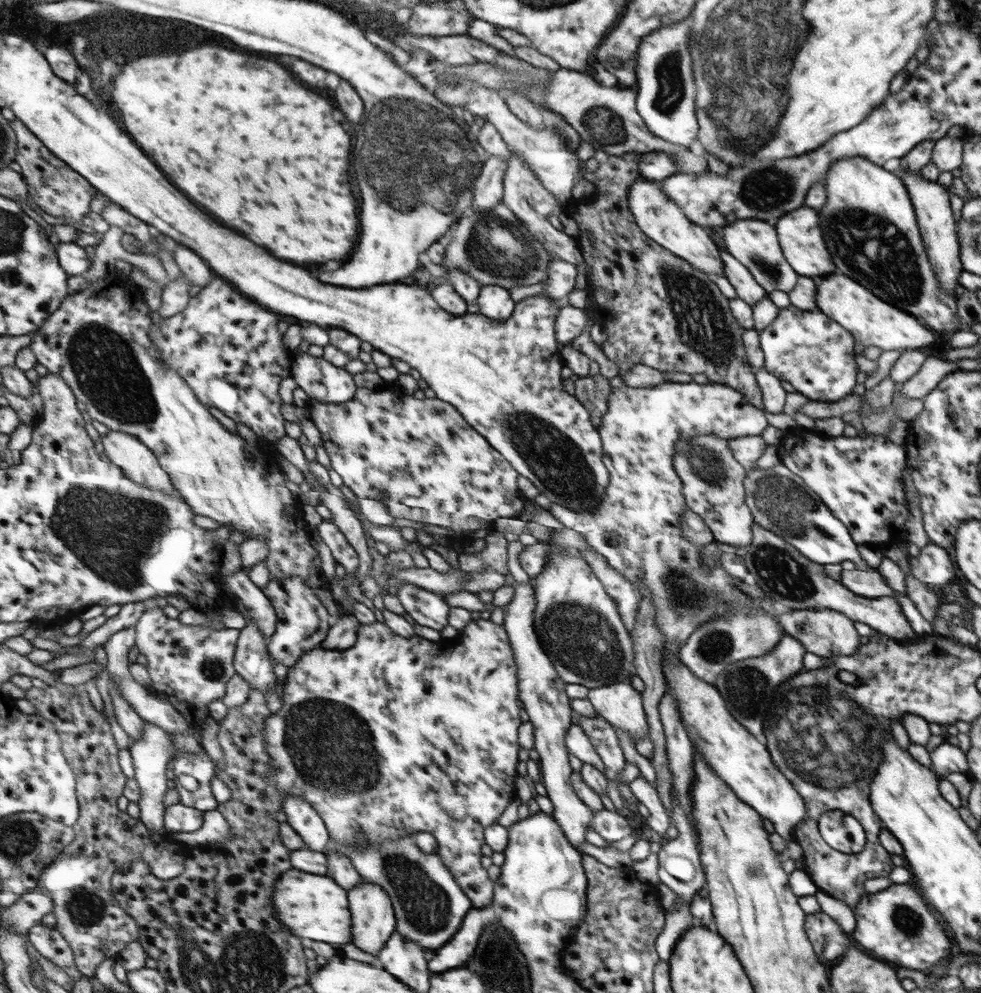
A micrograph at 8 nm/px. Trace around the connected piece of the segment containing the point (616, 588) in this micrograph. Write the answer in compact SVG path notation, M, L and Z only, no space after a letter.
M586 549L582 555L591 566L596 578L603 583L604 590L611 594L616 603L619 603L620 615L627 623L628 630L632 630L640 603L636 586L626 580L615 568L612 568L606 557L594 549Z

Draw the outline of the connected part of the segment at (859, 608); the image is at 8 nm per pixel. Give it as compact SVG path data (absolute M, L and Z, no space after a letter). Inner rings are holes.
M758 523L753 525L753 530L755 531L755 540L752 541L752 546L745 547L743 561L748 570L751 570L756 576L758 586L774 602L780 602L786 608L792 608L792 611L807 609L836 611L854 622L864 622L877 632L902 642L910 642L918 637L906 620L896 597L867 598L856 595L840 581L828 578L823 565L808 560L789 542L762 528Z

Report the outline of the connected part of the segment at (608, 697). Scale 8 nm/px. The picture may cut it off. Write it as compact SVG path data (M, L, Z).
M631 683L589 689L587 698L599 717L628 732L635 745L636 739L649 737L642 693Z

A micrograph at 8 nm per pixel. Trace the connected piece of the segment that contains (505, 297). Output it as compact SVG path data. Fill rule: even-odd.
M482 285L477 304L479 312L492 320L510 318L515 307L509 291L496 285Z

